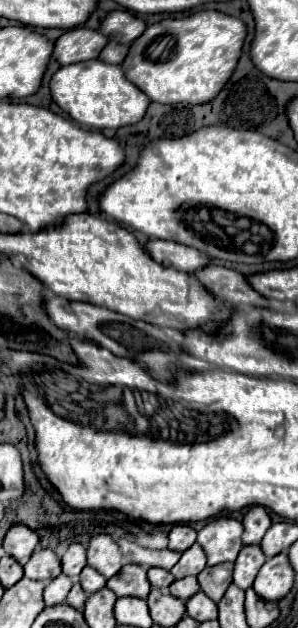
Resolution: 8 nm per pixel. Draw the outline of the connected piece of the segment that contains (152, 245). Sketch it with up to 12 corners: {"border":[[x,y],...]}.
{"border":[[149,239],[147,255],[165,267],[191,273],[209,263],[175,241]]}

